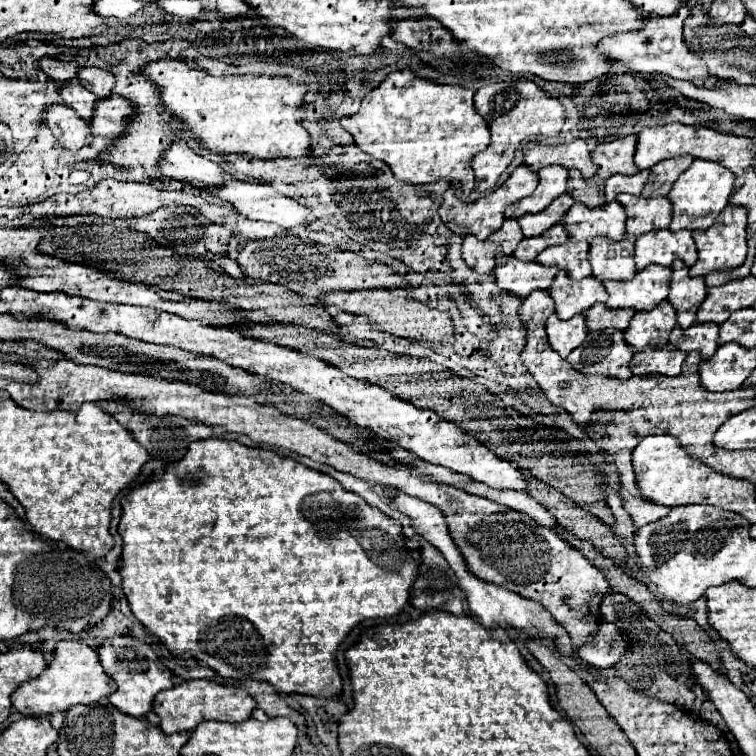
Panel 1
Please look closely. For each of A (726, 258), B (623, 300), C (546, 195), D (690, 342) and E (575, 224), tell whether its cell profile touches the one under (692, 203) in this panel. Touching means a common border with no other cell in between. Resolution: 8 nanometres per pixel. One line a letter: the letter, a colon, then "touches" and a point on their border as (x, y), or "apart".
A: touches (713, 222)
B: apart
C: apart
D: apart
E: apart

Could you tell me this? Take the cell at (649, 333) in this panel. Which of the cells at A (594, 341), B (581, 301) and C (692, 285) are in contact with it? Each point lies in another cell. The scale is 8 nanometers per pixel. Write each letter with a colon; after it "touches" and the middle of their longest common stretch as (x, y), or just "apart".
A: touches (628, 343)
B: apart
C: touches (674, 311)

